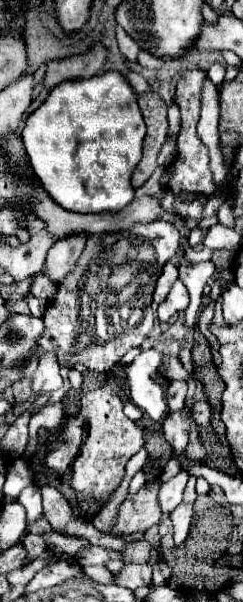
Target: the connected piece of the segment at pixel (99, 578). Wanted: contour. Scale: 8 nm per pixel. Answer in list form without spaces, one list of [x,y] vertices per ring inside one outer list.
[[[104,565],[84,566],[82,570],[96,582],[113,584],[113,582],[111,582],[111,573],[109,573],[110,571]]]

